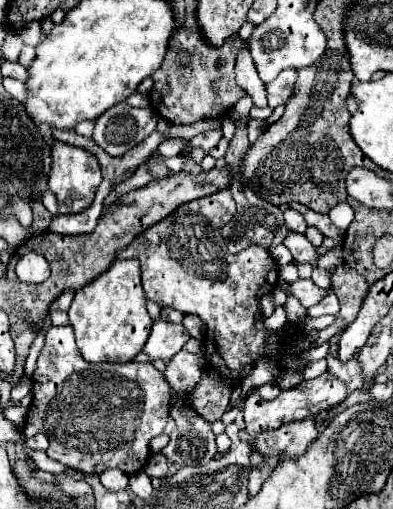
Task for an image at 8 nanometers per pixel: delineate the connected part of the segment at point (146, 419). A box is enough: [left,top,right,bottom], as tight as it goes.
[25,324,171,474]

